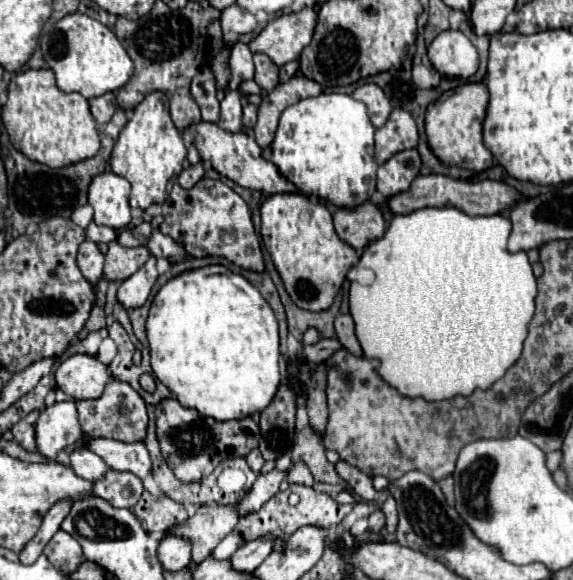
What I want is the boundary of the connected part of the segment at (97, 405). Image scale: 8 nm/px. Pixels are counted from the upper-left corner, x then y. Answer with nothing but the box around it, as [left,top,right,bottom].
[78,379,148,443]

